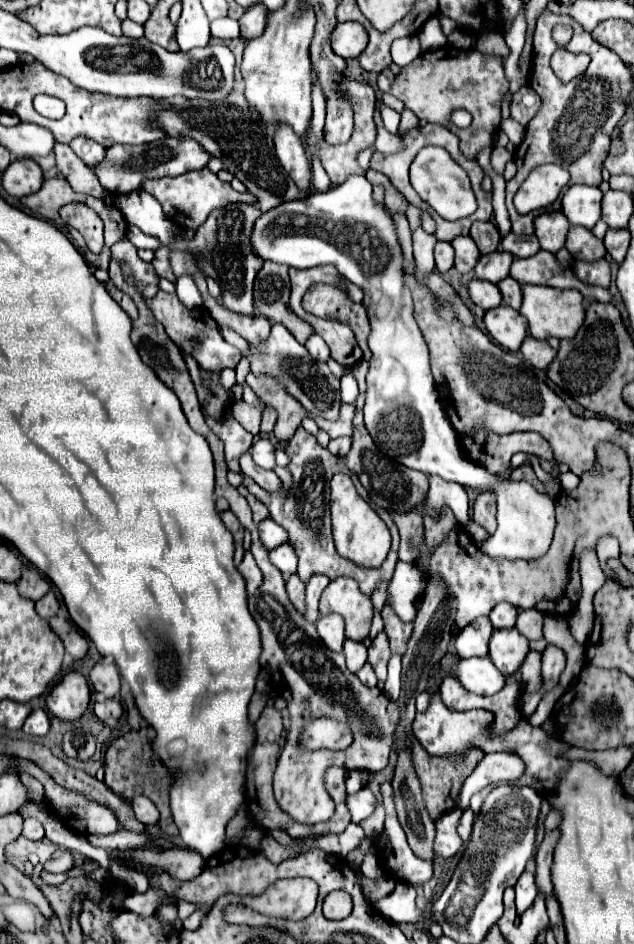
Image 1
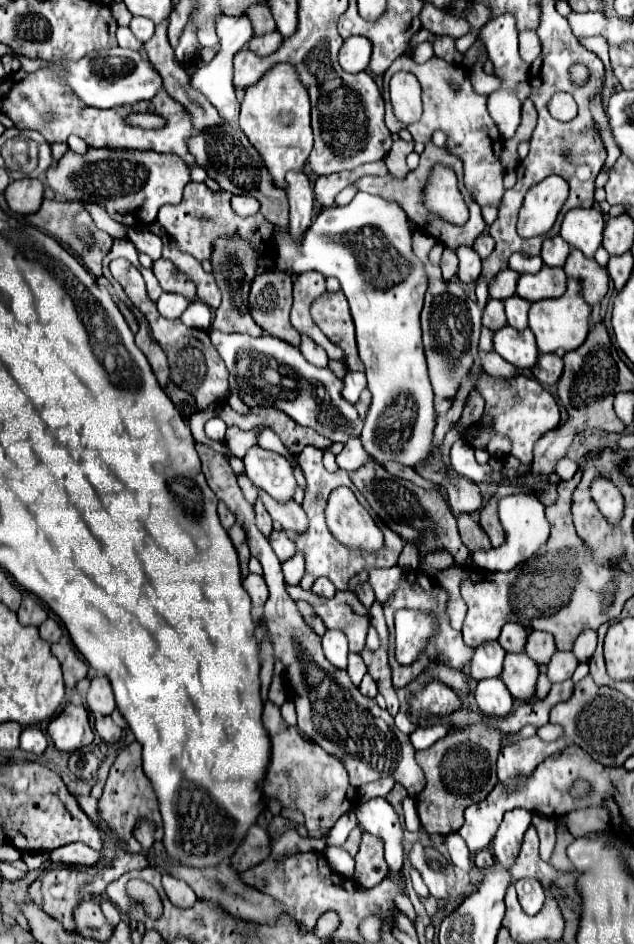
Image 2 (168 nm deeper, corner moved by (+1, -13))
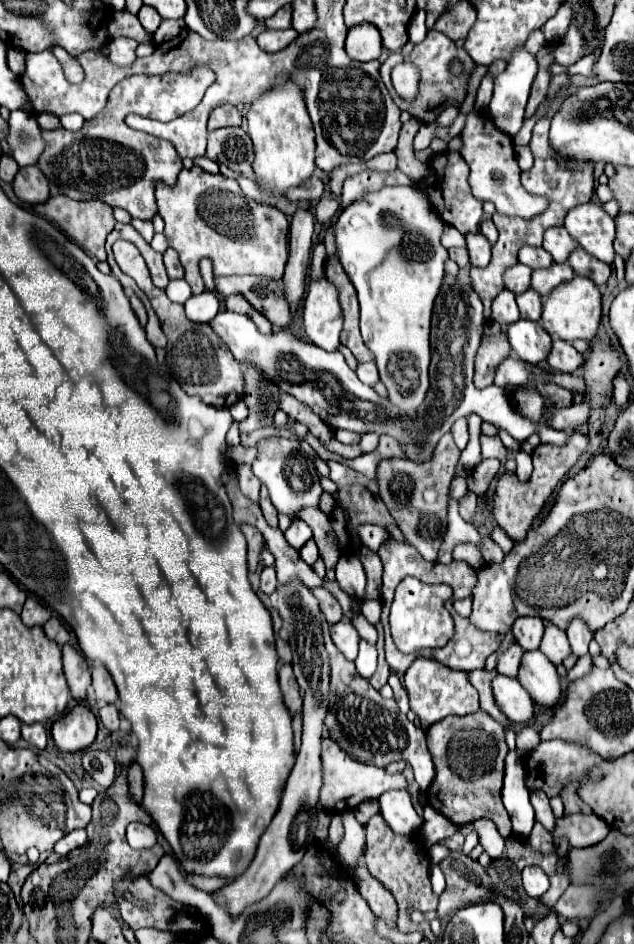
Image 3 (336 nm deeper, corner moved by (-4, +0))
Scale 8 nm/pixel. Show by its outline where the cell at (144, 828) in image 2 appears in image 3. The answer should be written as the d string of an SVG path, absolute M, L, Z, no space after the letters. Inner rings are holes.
M142 822L128 824L126 836L128 836L128 844L132 848L136 848L136 850L140 850L140 848L152 848L156 844L156 830L152 826L142 824Z

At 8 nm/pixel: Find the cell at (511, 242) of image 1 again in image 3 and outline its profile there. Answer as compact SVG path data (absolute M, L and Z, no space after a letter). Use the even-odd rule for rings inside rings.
M522 246L518 252L518 260L526 266L530 266L532 270L536 268L548 268L554 260L552 256L544 250L544 248L532 248L532 246Z

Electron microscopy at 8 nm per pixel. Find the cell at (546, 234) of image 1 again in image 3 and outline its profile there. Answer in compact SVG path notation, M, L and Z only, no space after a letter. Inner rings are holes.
M564 226L560 228L548 228L544 234L544 244L542 244L550 256L554 258L554 262L566 262L570 252L576 248L576 240L572 240L572 236L568 234L568 230Z

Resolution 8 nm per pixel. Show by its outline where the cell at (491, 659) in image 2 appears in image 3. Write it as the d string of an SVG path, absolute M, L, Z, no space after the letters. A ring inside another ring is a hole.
M514 642L510 648L506 648L506 650L498 656L496 672L498 672L498 674L504 674L504 676L516 676L522 654L524 654L524 650Z

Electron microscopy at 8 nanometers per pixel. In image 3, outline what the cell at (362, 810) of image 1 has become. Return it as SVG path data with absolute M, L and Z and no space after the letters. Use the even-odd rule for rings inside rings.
M406 790L384 792L384 796L380 796L378 802L380 802L380 814L384 816L392 832L400 836L416 836L422 820L418 818L410 802L410 794Z

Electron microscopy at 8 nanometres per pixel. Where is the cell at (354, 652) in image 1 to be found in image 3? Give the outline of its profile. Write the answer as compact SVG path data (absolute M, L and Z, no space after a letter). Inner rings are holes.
M360 640L360 652L356 662L356 670L360 676L370 678L376 672L376 646L368 644L366 640Z

